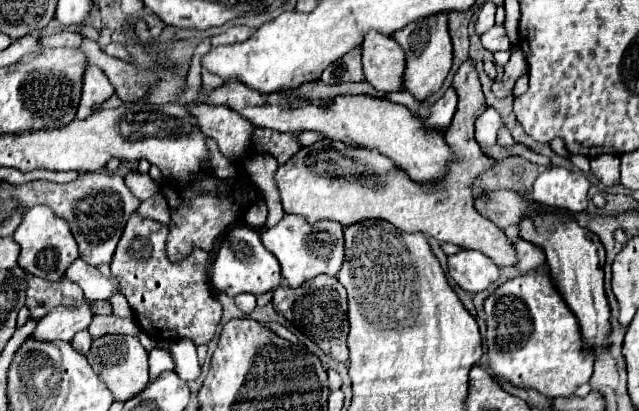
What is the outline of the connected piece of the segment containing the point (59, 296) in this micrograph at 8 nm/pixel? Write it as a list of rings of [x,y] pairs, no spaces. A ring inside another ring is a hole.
[[[30,276],[26,294],[28,294],[26,304],[30,308],[32,318],[36,320],[46,316],[56,306],[74,306],[84,300],[84,292],[66,278],[58,282],[48,282],[48,280]]]

